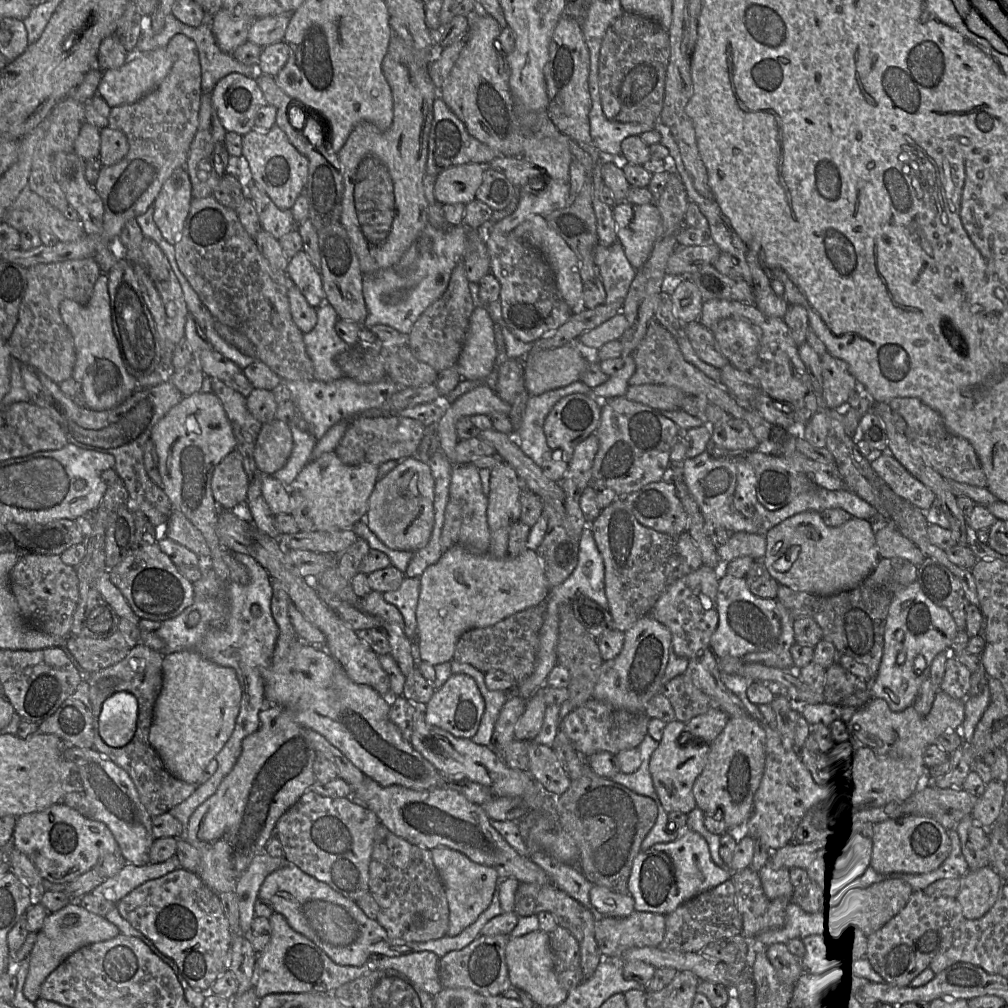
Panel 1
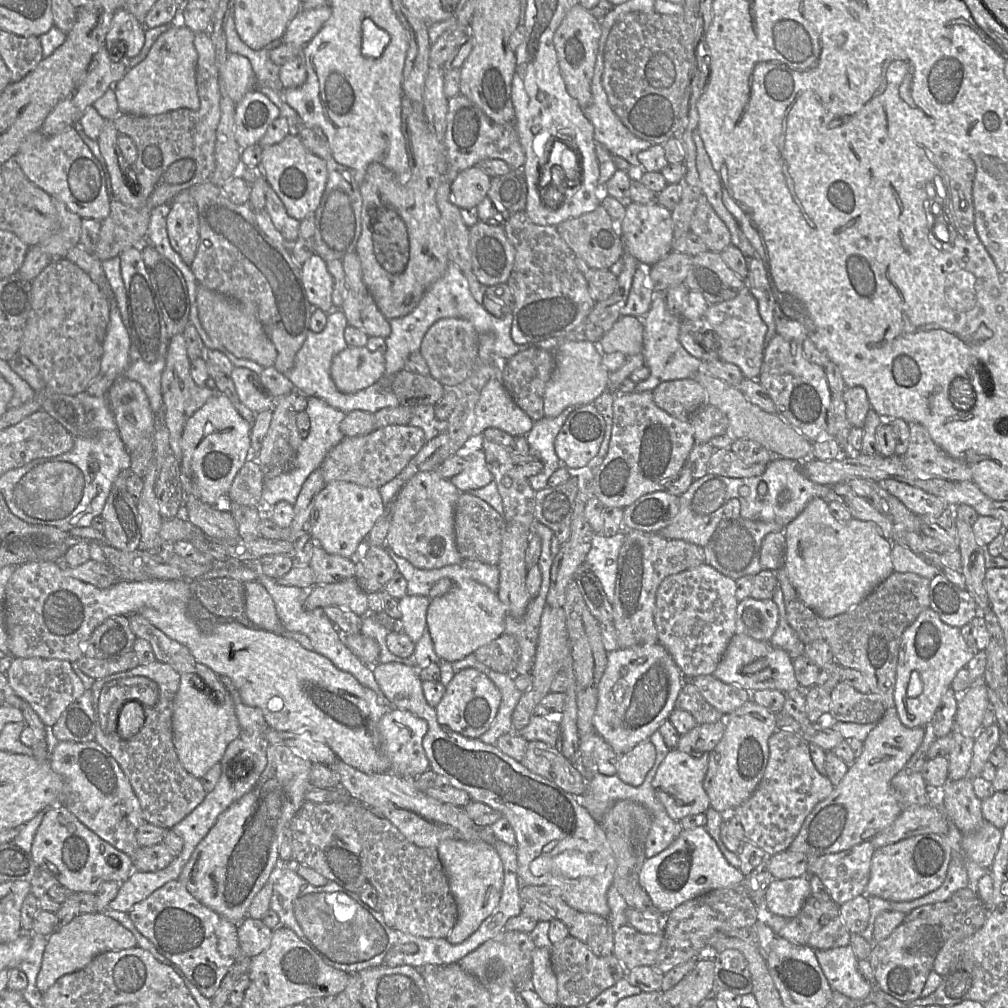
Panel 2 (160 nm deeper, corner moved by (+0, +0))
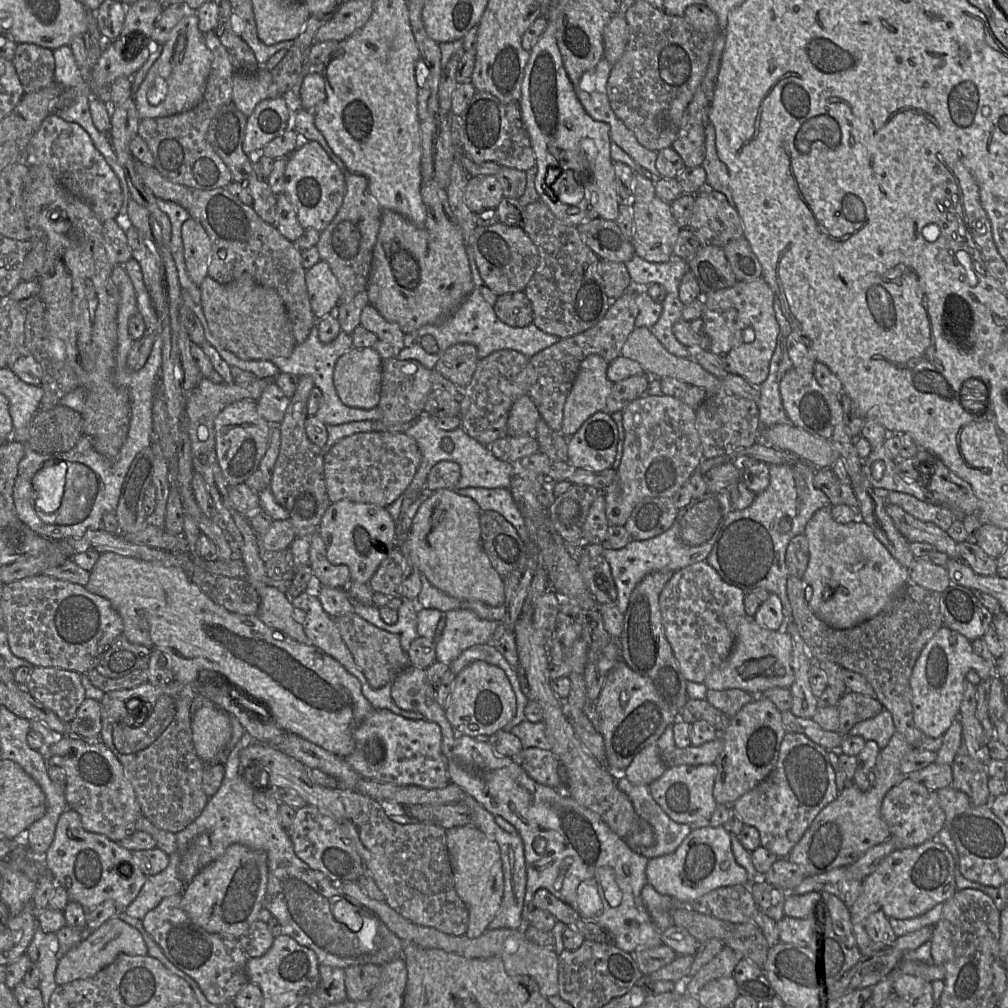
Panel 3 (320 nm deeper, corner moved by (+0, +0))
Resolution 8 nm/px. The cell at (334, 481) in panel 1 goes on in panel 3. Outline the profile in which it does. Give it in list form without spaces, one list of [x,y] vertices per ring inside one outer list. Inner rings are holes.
[[[349,500],[331,503],[317,533],[325,543],[328,561],[334,565],[346,565],[351,580],[362,584],[368,584],[389,551],[398,548],[395,521],[386,508],[374,504]]]

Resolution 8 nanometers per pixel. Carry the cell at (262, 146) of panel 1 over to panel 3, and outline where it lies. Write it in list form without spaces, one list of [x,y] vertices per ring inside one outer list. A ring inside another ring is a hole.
[[[303,141],[288,156],[285,167],[284,193],[294,206],[304,229],[323,231],[333,220],[346,194],[344,173],[316,141]]]

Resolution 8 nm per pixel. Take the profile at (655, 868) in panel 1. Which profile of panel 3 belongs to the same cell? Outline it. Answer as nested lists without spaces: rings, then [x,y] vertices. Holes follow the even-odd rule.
[[[722,826],[692,829],[673,853],[649,859],[646,879],[659,894],[686,903],[720,887],[748,885],[747,872],[737,864],[730,834]]]

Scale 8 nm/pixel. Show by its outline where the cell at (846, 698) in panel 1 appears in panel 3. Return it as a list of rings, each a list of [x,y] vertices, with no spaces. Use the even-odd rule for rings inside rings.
[[[847,691],[838,701],[839,727],[838,733],[843,737],[862,721],[874,718],[884,709],[876,697]]]

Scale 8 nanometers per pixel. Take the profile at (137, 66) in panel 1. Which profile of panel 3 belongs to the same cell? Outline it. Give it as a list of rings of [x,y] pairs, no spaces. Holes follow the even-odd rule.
[[[198,16],[184,17],[171,31],[169,39],[161,47],[161,54],[149,69],[138,90],[133,93],[133,99],[141,119],[171,116],[193,109],[201,101],[206,90],[211,63],[212,52],[206,46],[204,34],[198,27]]]

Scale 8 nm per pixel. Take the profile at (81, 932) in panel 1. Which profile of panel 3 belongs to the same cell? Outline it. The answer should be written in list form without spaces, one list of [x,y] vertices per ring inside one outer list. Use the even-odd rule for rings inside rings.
[[[112,917],[98,929],[91,932],[87,930],[87,936],[59,959],[55,971],[55,981],[57,985],[63,985],[74,980],[92,977],[111,964],[120,954],[146,956],[148,951],[139,930],[118,917]]]

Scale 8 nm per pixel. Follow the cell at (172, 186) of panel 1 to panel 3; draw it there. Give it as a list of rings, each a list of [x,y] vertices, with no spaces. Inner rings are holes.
[[[192,217],[182,224],[181,239],[186,270],[190,279],[199,287],[208,276],[210,239],[201,223]]]

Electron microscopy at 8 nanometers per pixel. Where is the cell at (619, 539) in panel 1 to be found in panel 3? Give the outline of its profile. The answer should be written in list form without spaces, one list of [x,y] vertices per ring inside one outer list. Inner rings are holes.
[[[659,571],[659,572],[654,572],[651,574],[646,575],[633,589],[630,597],[629,597],[629,602],[627,605],[627,608],[625,610],[625,612],[623,613],[624,615],[624,620],[623,620],[623,630],[621,632],[621,635],[619,636],[619,638],[617,639],[619,644],[620,644],[620,649],[621,649],[621,659],[636,673],[647,677],[651,680],[651,682],[653,683],[653,685],[655,686],[656,690],[658,691],[658,693],[660,694],[660,696],[664,699],[664,701],[669,705],[670,708],[674,709],[677,713],[678,713],[678,718],[679,718],[679,713],[681,712],[681,710],[683,709],[683,707],[685,706],[685,704],[687,703],[687,701],[689,700],[689,696],[687,694],[687,689],[686,689],[686,683],[687,683],[687,679],[685,679],[685,677],[683,676],[679,665],[673,655],[671,646],[669,644],[669,642],[666,639],[665,633],[664,633],[664,628],[662,625],[662,618],[661,618],[661,612],[660,612],[660,608],[659,608],[659,596],[661,591],[663,590],[665,584],[669,581],[669,579],[672,577],[672,575],[674,574],[674,572],[672,571]]]

